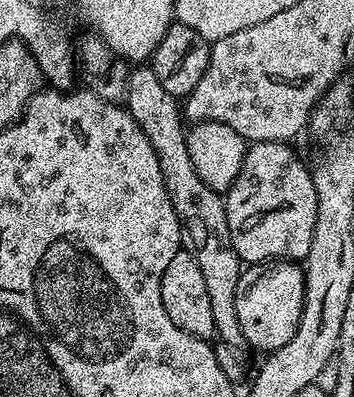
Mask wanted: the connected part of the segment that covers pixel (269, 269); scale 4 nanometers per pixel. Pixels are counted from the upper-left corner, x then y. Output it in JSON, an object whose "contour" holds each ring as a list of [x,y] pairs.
{"contour":[[[274,259],[268,263],[255,263],[246,266],[239,277],[239,285],[235,289],[235,314],[239,316],[239,329],[243,331],[246,344],[260,353],[278,351],[291,337],[295,337],[295,329],[299,325],[299,317],[303,313],[303,297],[305,296],[305,273],[296,262]]]}

